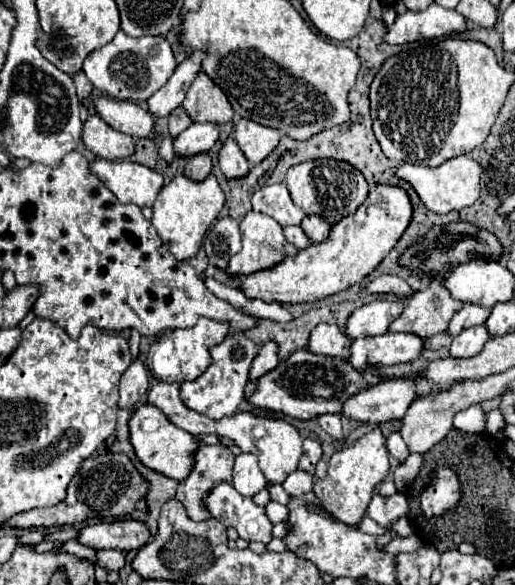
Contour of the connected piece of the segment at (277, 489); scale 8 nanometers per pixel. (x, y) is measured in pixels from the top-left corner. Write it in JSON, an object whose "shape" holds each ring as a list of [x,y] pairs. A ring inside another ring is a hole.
{"shape":[[[271,484],[267,488],[269,488],[269,494],[271,494],[271,500],[275,500],[279,504],[287,504],[291,500],[291,496],[281,488],[281,484]]]}

